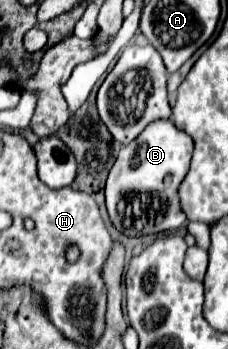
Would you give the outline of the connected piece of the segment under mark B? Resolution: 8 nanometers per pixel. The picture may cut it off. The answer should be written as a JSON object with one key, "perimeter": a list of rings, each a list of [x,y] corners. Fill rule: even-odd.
{"perimeter":[[[171,120],[151,122],[131,144],[123,146],[108,174],[104,188],[105,205],[113,226],[121,230],[125,236],[145,236],[183,228],[187,224],[187,216],[179,204],[179,184],[183,182],[183,176],[187,176],[191,156],[193,156],[191,136],[175,128]],[[129,192],[159,196],[157,200],[151,200],[149,210],[145,208],[143,216],[135,216],[131,224],[125,222],[117,212],[119,198]]]}

